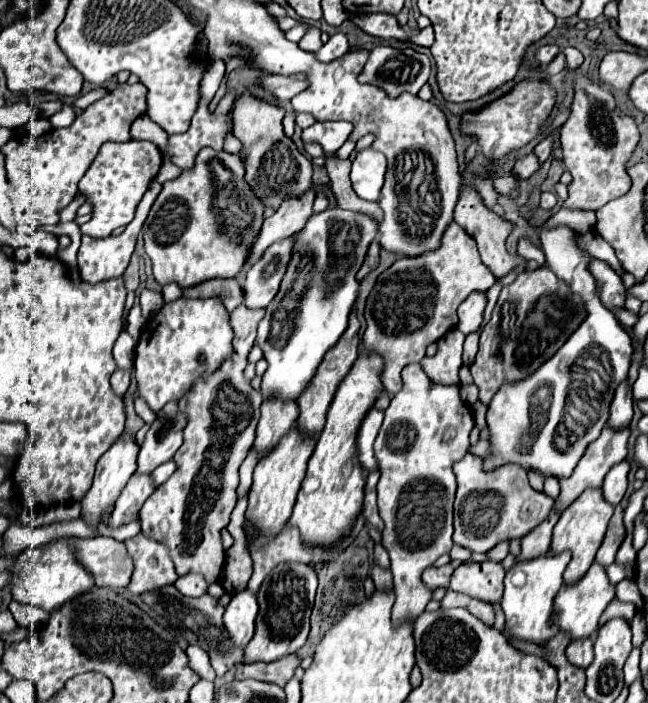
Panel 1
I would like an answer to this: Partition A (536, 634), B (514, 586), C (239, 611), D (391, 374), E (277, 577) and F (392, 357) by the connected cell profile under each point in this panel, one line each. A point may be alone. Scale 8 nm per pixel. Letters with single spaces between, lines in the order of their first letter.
A B
C
D F
E

